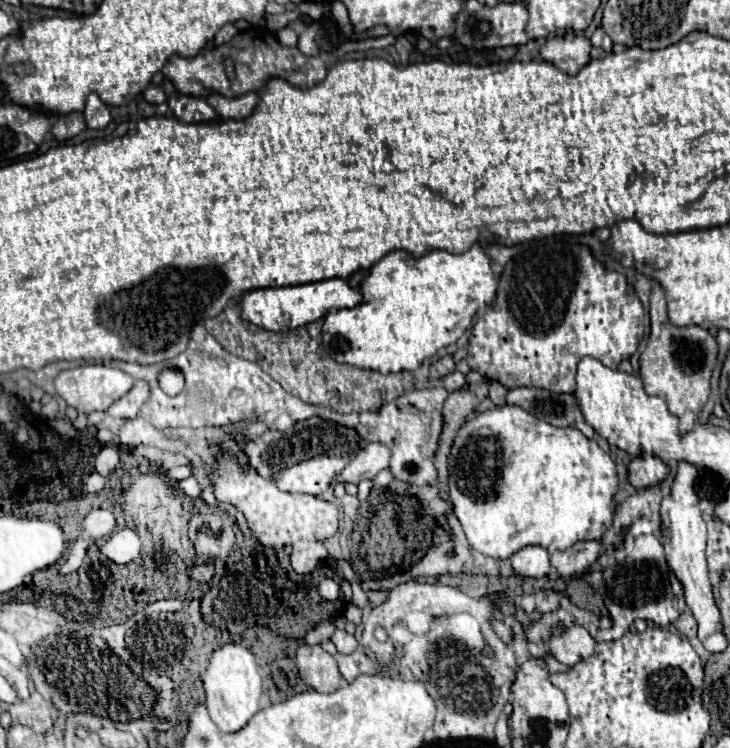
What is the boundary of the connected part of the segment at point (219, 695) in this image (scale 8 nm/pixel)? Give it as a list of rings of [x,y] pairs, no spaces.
[[[226,644],[220,650],[216,650],[204,674],[204,688],[206,708],[214,724],[218,724],[222,732],[238,732],[238,728],[244,728],[252,720],[252,716],[260,710],[262,696],[262,678],[254,654],[240,644]]]

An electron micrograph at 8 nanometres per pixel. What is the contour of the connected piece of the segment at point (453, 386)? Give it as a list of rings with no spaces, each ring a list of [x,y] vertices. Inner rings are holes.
[[[454,370],[452,374],[444,376],[444,378],[440,380],[440,384],[442,384],[448,392],[456,392],[456,390],[462,390],[462,388],[466,386],[466,376],[464,376],[462,372]]]

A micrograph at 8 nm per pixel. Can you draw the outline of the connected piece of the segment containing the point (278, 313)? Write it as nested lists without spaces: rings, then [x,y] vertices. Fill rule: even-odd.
[[[330,278],[300,286],[282,286],[282,288],[258,288],[252,292],[246,292],[242,296],[242,316],[262,326],[264,330],[280,332],[280,330],[292,330],[310,322],[316,322],[324,318],[330,310],[342,310],[342,308],[354,308],[364,302],[364,296],[360,288],[352,288],[348,280],[342,278]]]

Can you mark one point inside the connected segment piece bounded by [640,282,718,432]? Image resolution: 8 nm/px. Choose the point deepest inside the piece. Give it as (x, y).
(677, 364)

